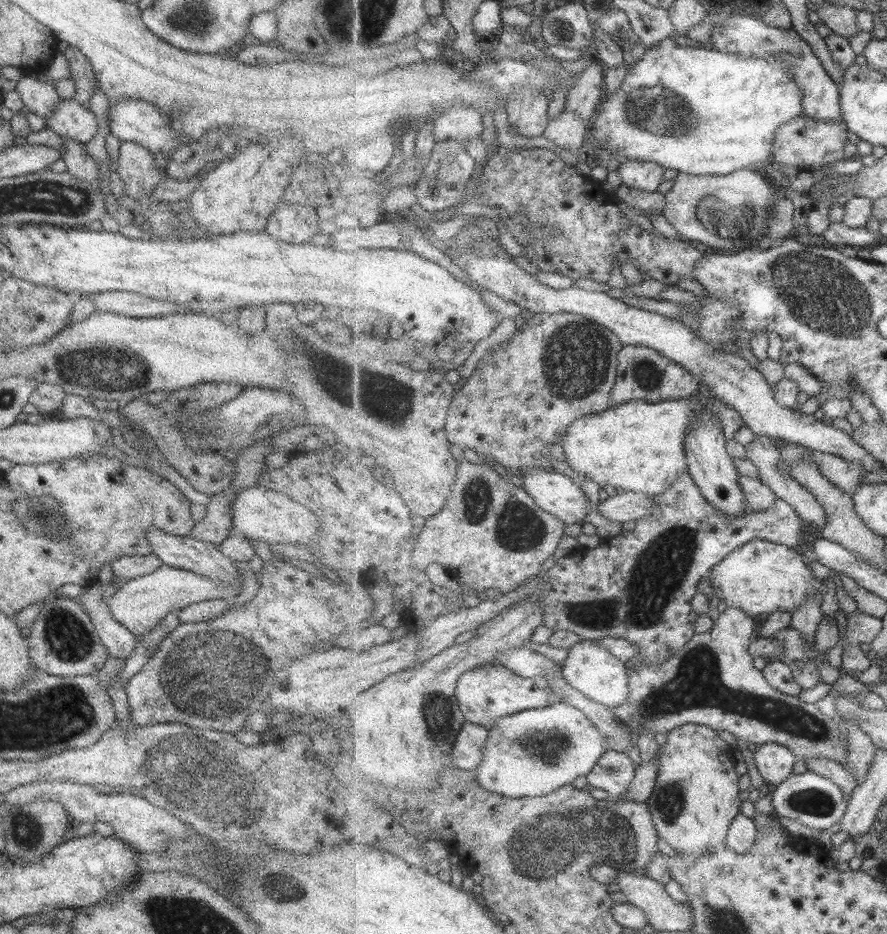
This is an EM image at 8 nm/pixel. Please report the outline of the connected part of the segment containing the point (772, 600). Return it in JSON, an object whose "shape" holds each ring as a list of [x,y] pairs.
{"shape":[[[754,539],[752,542],[737,548],[727,555],[726,560],[717,564],[710,575],[710,585],[714,588],[714,595],[720,599],[721,608],[735,606],[743,610],[749,617],[761,614],[773,615],[775,612],[793,613],[810,597],[819,594],[821,597],[827,590],[825,579],[819,580],[813,570],[807,565],[805,555],[783,544],[767,540]]]}

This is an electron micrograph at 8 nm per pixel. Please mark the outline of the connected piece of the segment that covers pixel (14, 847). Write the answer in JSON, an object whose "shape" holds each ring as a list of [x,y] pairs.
{"shape":[[[41,798],[29,800],[18,807],[10,805],[3,818],[5,845],[3,845],[2,853],[21,861],[25,860],[25,862],[41,860],[43,854],[47,854],[51,848],[63,842],[63,834],[74,825],[61,802],[41,800]]]}

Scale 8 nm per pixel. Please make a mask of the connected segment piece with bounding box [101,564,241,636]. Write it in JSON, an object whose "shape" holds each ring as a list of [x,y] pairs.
{"shape":[[[162,564],[151,574],[138,576],[121,583],[112,596],[102,597],[101,601],[105,604],[108,614],[113,617],[115,622],[123,625],[135,636],[143,636],[171,612],[175,613],[185,606],[202,602],[203,600],[226,599],[231,601],[240,592],[241,586],[239,588],[217,586],[215,582],[211,582],[205,576]]]}

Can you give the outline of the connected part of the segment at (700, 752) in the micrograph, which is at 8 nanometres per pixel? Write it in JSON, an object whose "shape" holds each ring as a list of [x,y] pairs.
{"shape":[[[689,723],[677,727],[668,733],[666,742],[657,754],[659,776],[647,806],[654,816],[654,823],[659,836],[674,850],[681,853],[705,856],[716,849],[727,847],[726,840],[735,817],[741,812],[741,790],[739,790],[739,774],[735,770],[733,746],[727,744],[714,728],[707,725]]]}

